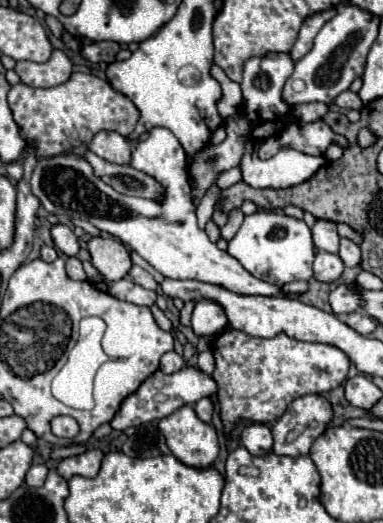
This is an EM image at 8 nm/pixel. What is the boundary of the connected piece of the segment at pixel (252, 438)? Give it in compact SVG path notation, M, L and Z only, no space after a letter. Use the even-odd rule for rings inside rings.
M249 424L241 432L241 442L253 456L265 456L273 448L271 428L267 424Z

